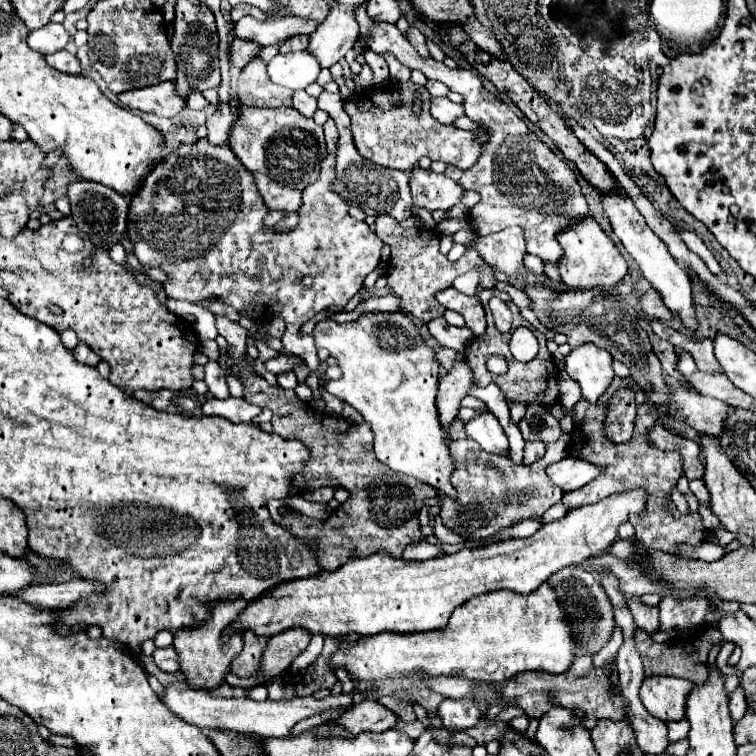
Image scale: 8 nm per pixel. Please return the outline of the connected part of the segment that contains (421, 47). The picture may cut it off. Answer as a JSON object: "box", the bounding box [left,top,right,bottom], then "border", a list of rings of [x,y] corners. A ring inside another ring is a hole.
{"box":[408,27,430,57],"border":[[[410,27],[410,33],[408,33],[408,41],[412,43],[412,47],[422,55],[422,57],[426,57],[426,55],[430,55],[428,53],[428,47],[426,47],[426,39],[424,39],[424,35],[416,29],[416,27]]]}

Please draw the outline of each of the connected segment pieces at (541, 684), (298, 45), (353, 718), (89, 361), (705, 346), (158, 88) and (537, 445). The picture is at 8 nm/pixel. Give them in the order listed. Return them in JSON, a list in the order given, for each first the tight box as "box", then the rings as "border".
[{"box":[500,655,624,731],"border":[[[578,655],[574,657],[572,667],[562,675],[546,675],[544,671],[524,671],[522,675],[516,675],[508,681],[508,685],[500,691],[500,695],[508,697],[512,703],[522,707],[530,717],[540,717],[542,713],[550,711],[550,707],[562,705],[572,711],[582,711],[582,723],[586,723],[586,729],[590,731],[598,719],[610,719],[610,721],[622,721],[624,715],[624,699],[618,691],[618,679],[616,679],[616,663],[608,663],[602,669],[592,667],[592,657]]]},{"box":[280,35,308,53],"border":[[[294,35],[286,41],[280,43],[280,53],[290,53],[290,51],[302,51],[308,45],[308,37],[306,35]]]},{"box":[332,701,398,735],"border":[[[366,701],[356,707],[350,707],[348,711],[344,711],[342,717],[338,717],[332,723],[344,727],[352,735],[358,735],[364,731],[380,733],[386,729],[394,729],[396,721],[398,721],[398,717],[390,709],[378,705],[376,701]]]},{"box":[72,343,100,367],"border":[[[78,343],[78,347],[72,351],[74,353],[74,359],[78,363],[84,363],[84,365],[90,365],[90,367],[96,367],[100,363],[100,357],[84,343]]]},{"box":[668,329,722,373],"border":[[[670,329],[668,341],[678,351],[680,349],[688,351],[694,357],[694,361],[696,361],[696,365],[698,365],[700,371],[706,371],[706,373],[722,373],[722,369],[720,369],[720,365],[718,365],[718,361],[714,357],[714,343],[712,343],[712,339],[700,339],[698,341],[694,337],[686,337],[686,335]]]},{"box":[118,81,186,117],"border":[[[172,81],[142,89],[130,89],[126,93],[120,93],[118,99],[122,105],[134,111],[154,113],[158,117],[176,117],[186,105],[186,101],[174,93]]]},{"box":[522,441,546,465],"border":[[[540,441],[526,443],[526,447],[524,447],[524,461],[522,461],[522,465],[532,465],[534,461],[538,461],[538,459],[544,455],[544,449],[546,449],[546,445],[544,445],[544,443],[540,443]]]}]

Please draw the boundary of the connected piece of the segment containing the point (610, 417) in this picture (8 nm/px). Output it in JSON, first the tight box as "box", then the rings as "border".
{"box":[604,389,636,443],"border":[[[618,389],[606,403],[606,419],[604,419],[604,433],[614,443],[626,443],[632,437],[636,417],[634,405],[634,391],[632,389]]]}

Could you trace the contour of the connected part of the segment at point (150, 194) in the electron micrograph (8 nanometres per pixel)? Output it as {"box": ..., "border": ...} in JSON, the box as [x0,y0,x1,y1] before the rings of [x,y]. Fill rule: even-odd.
{"box":[126,119,382,333],"border":[[[332,119],[326,121],[324,125],[324,135],[326,135],[326,159],[322,161],[322,169],[320,169],[320,175],[318,175],[318,181],[312,183],[310,187],[304,189],[304,197],[302,197],[302,205],[298,209],[298,225],[290,231],[276,231],[274,227],[266,227],[264,225],[264,215],[270,211],[260,195],[260,191],[256,189],[256,183],[254,183],[254,177],[250,171],[246,171],[246,167],[238,161],[238,157],[228,149],[228,147],[216,147],[216,145],[210,145],[208,139],[198,139],[196,143],[192,145],[180,145],[178,147],[178,153],[170,153],[166,155],[144,179],[142,187],[138,193],[132,195],[132,201],[130,201],[130,215],[128,215],[128,221],[126,221],[126,237],[130,239],[130,243],[134,245],[134,253],[138,257],[138,261],[144,265],[144,267],[158,267],[166,273],[168,281],[164,283],[164,291],[170,299],[184,299],[188,303],[202,303],[202,301],[222,301],[230,307],[234,307],[242,317],[248,317],[248,319],[262,319],[262,317],[268,317],[268,315],[276,315],[280,319],[284,319],[286,323],[286,331],[288,333],[298,333],[300,327],[310,321],[316,313],[328,309],[328,307],[338,307],[338,309],[344,309],[344,305],[364,287],[364,277],[376,269],[380,265],[380,249],[382,249],[382,241],[378,239],[376,233],[370,231],[370,227],[364,223],[364,221],[356,221],[348,215],[348,203],[332,191],[332,181],[334,181],[334,151],[338,147],[338,129],[334,125]]]}

